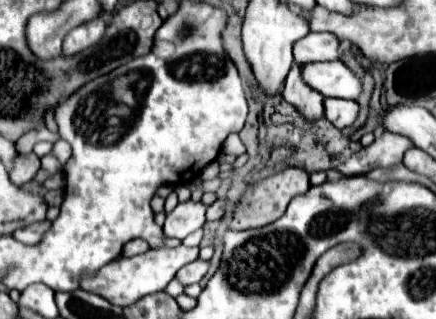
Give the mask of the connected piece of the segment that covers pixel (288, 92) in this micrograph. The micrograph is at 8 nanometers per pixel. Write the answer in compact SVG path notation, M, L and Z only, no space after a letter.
M294 62L292 70L288 72L282 94L292 106L296 106L310 120L316 120L324 114L324 96L304 82L302 64L298 62Z

